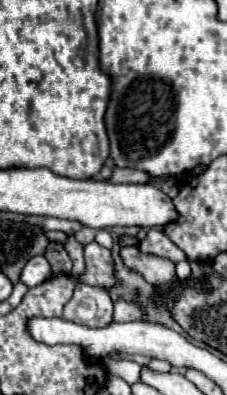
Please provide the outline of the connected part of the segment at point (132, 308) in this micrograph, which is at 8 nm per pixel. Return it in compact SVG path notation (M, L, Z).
M117 300L115 302L115 322L135 322L141 320L143 310L135 302L127 300Z

